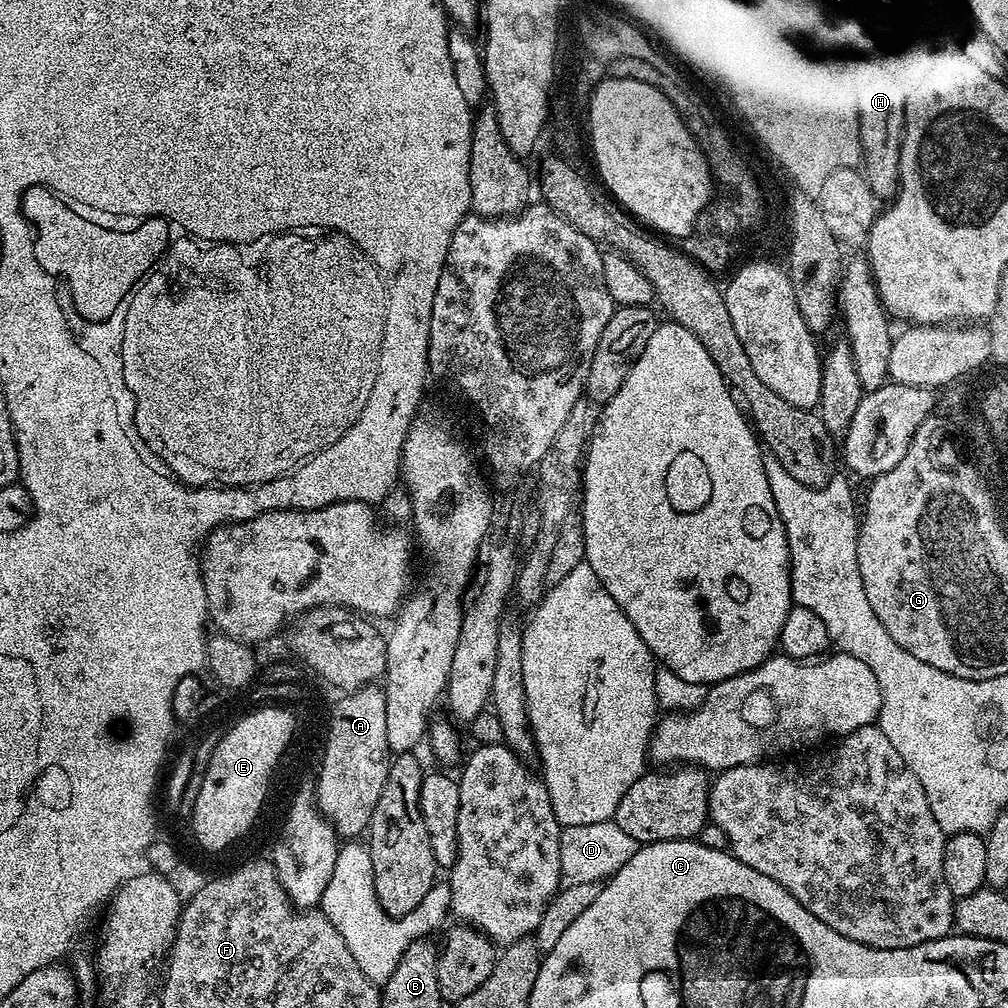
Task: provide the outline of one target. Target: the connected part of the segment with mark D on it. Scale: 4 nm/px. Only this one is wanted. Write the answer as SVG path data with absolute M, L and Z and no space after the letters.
M615 819L603 820L602 822L586 822L585 824L569 824L561 827L560 830L560 886L561 888L569 888L570 886L583 886L586 882L594 882L600 884L607 881L618 870L622 870L622 866L626 866L626 862L630 862L630 858L634 858L638 845L634 838L630 838L630 834L626 834L626 830L622 830L622 826L618 826Z

